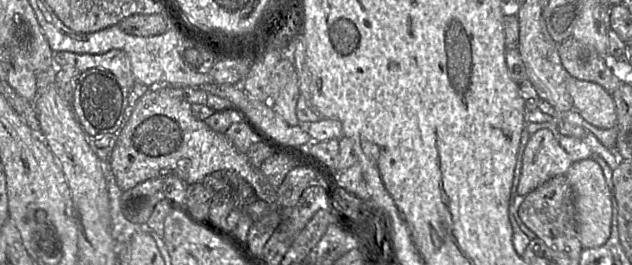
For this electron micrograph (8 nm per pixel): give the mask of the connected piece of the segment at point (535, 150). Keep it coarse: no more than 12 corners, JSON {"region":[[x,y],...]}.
{"region":[[550,129],[532,133],[516,195],[565,175],[572,161]]}

